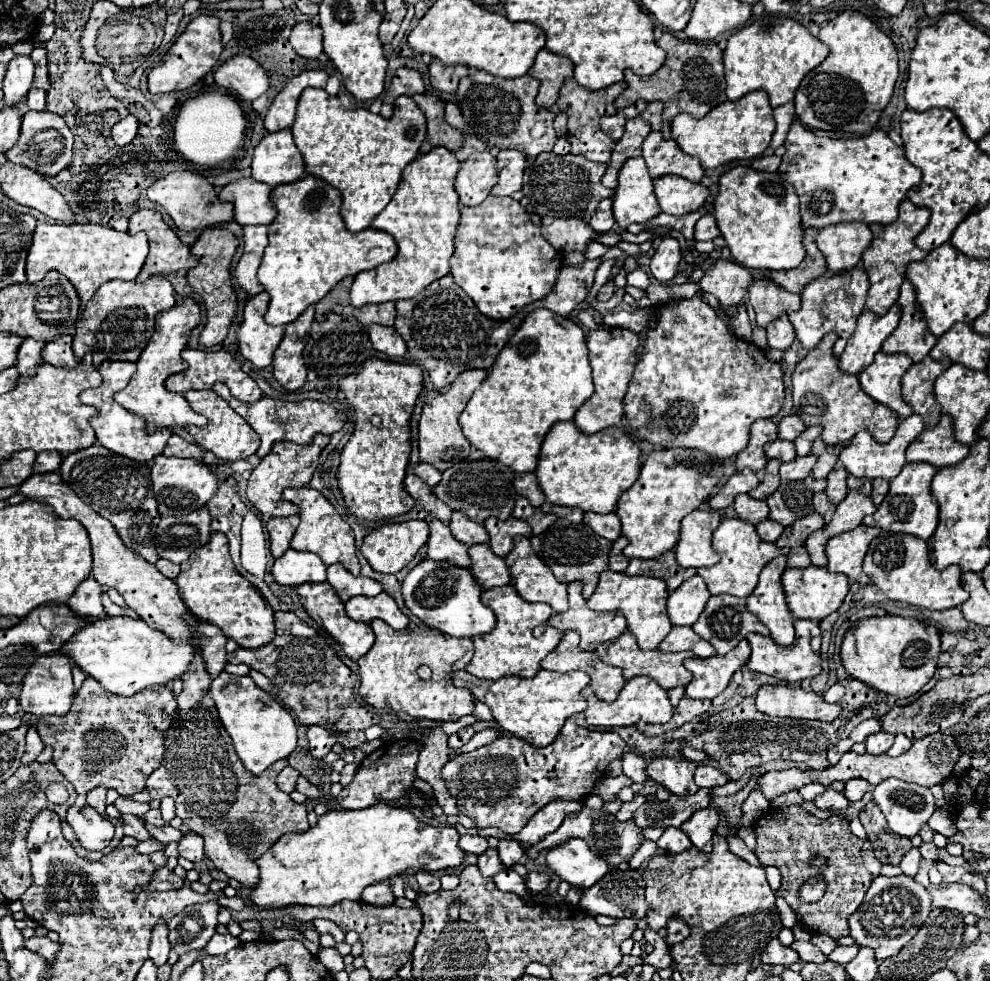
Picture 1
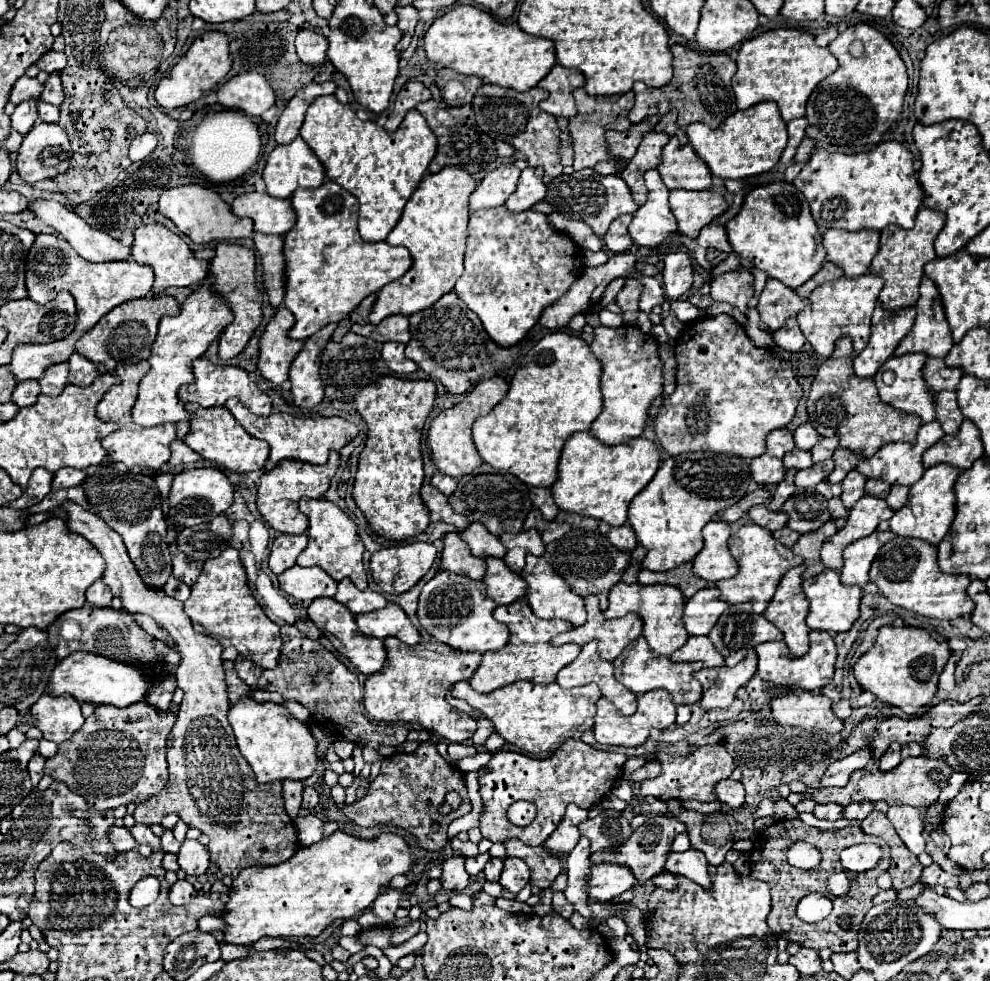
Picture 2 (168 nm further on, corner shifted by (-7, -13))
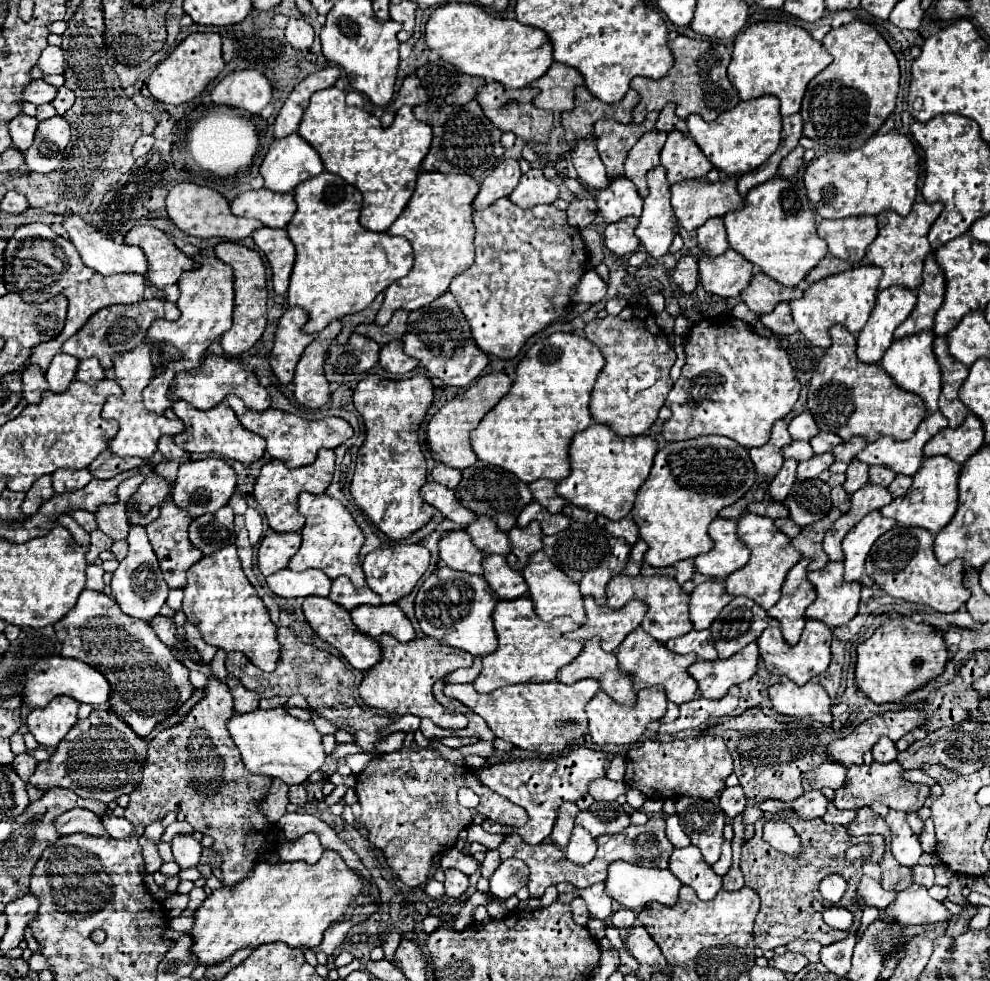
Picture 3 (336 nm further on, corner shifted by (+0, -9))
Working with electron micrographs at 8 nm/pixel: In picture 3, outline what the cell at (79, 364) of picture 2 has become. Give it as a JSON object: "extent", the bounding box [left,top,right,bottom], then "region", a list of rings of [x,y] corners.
{"extent":[77,359,107,385],"region":[[[83,359],[77,371],[77,379],[87,383],[87,385],[97,385],[99,381],[103,381],[107,377],[105,369],[101,367],[99,359]]]}

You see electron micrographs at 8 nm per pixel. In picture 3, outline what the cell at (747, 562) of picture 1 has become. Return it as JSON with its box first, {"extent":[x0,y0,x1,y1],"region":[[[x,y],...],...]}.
{"extent":[725,513,801,609],"region":[[[745,513],[737,525],[739,525],[739,539],[751,549],[751,559],[745,567],[741,567],[739,571],[735,571],[731,577],[725,579],[727,593],[745,595],[745,597],[753,599],[757,605],[761,605],[763,609],[771,609],[773,603],[777,603],[781,597],[781,587],[783,587],[785,575],[801,559],[801,555],[799,555],[799,551],[795,551],[791,547],[791,539],[769,517]]]}

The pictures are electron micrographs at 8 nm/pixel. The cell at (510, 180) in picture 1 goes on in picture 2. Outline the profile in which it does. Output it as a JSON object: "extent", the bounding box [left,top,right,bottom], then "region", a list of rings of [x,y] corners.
{"extent":[506,167,546,211],"region":[[[526,167],[518,179],[516,191],[508,197],[506,209],[508,211],[526,211],[536,201],[542,201],[546,197],[546,185],[542,181],[542,167]]]}

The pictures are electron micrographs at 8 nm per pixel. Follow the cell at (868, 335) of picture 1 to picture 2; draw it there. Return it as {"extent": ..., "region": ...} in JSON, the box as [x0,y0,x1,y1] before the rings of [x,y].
{"extent":[854,305,916,379],"region":[[[876,305],[870,327],[872,335],[864,351],[854,359],[854,373],[858,377],[870,379],[886,363],[886,359],[892,357],[902,337],[914,327],[914,317],[916,317],[914,307],[886,311],[880,305]]]}

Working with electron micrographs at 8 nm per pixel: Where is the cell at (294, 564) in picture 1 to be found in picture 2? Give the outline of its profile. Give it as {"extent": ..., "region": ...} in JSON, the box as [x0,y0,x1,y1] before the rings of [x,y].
{"extent":[278,565,336,601],"region":[[[294,565],[278,575],[278,585],[286,595],[298,601],[312,601],[316,597],[334,597],[336,581],[320,567]]]}

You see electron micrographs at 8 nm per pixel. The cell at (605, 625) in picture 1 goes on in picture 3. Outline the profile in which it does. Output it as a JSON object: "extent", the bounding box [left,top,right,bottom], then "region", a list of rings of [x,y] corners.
{"extent":[567,597,647,651],"region":[[[585,597],[587,623],[573,633],[567,633],[567,639],[577,639],[581,643],[599,635],[605,651],[615,651],[623,639],[641,625],[643,615],[647,613],[647,605],[641,601],[631,601],[621,609],[609,609],[605,605],[597,605],[593,597]]]}

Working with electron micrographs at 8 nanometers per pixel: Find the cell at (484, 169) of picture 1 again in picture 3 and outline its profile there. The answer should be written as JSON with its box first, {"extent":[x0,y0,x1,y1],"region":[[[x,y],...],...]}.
{"extent":[473,159,521,209],"region":[[[505,159],[483,183],[481,191],[473,203],[473,209],[485,209],[501,197],[509,197],[521,179],[521,169],[517,159]]]}

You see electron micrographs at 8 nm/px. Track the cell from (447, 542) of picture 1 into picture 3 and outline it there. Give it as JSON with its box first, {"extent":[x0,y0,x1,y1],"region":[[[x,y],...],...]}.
{"extent":[439,531,483,575],"region":[[[451,531],[443,535],[439,541],[439,555],[449,569],[483,575],[483,553],[471,543],[471,535],[467,535],[467,531]]]}

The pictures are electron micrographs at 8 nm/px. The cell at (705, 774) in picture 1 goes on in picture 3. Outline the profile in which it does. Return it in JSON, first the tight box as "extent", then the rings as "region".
{"extent":[719,785,745,817],"region":[[[737,785],[737,787],[729,787],[729,789],[723,789],[721,791],[721,797],[719,797],[719,807],[723,809],[723,813],[727,817],[737,817],[743,813],[745,809],[745,795],[743,795],[743,789]]]}

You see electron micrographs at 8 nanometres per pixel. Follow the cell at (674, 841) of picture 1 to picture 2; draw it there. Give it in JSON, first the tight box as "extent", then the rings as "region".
{"extent":[664,849,710,887],"region":[[[688,849],[682,853],[670,851],[664,869],[668,873],[678,873],[684,875],[696,883],[700,883],[702,887],[710,887],[710,879],[708,879],[708,863],[706,857],[702,855],[702,851],[698,849]]]}

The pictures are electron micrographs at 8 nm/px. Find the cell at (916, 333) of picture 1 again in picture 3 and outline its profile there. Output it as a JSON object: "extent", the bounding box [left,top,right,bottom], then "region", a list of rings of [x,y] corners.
{"extent":[895,251,945,339],"region":[[[931,251],[925,259],[923,285],[917,291],[917,305],[911,311],[911,315],[903,321],[903,325],[895,329],[895,339],[931,329],[935,313],[943,303],[943,297],[945,297],[945,273],[935,261],[935,251]]]}

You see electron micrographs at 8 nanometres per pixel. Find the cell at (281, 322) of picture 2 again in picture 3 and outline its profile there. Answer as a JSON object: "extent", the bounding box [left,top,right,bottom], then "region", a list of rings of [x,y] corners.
{"extent":[269,307,315,385],"region":[[[291,307],[285,311],[285,315],[279,321],[269,363],[273,373],[285,385],[293,381],[299,357],[303,355],[305,347],[315,339],[315,335],[303,333],[303,325],[307,323],[307,319],[309,319],[307,311],[299,307]]]}

